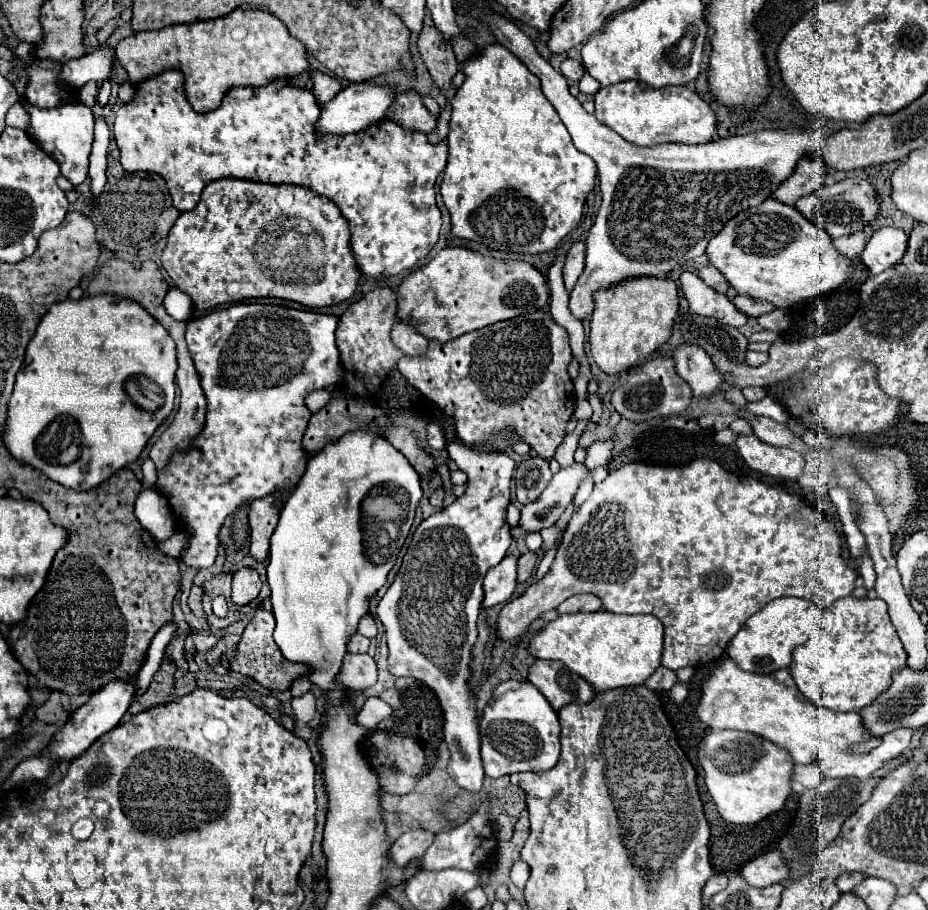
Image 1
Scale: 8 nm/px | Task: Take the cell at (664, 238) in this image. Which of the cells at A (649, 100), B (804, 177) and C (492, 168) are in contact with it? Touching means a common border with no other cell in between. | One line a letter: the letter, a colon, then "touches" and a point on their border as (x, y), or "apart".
A: touches (645, 146)
B: touches (793, 172)
C: touches (552, 106)

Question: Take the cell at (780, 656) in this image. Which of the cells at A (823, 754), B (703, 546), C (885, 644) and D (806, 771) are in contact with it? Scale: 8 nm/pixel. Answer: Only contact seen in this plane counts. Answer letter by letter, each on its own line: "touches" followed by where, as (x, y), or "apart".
A: touches (752, 671)
B: touches (764, 606)
C: touches (793, 648)
D: apart

